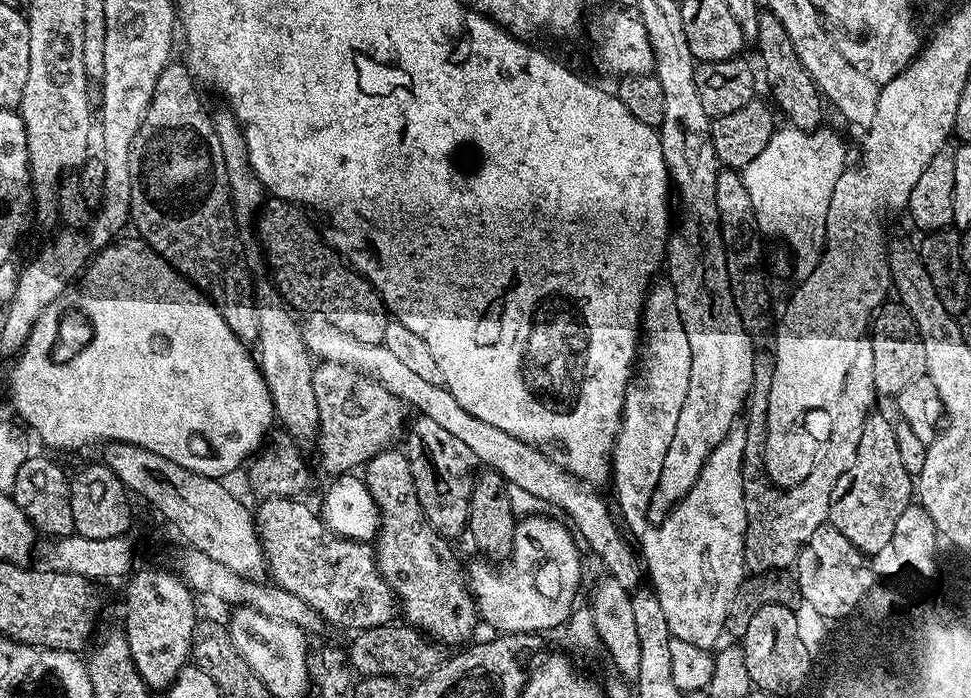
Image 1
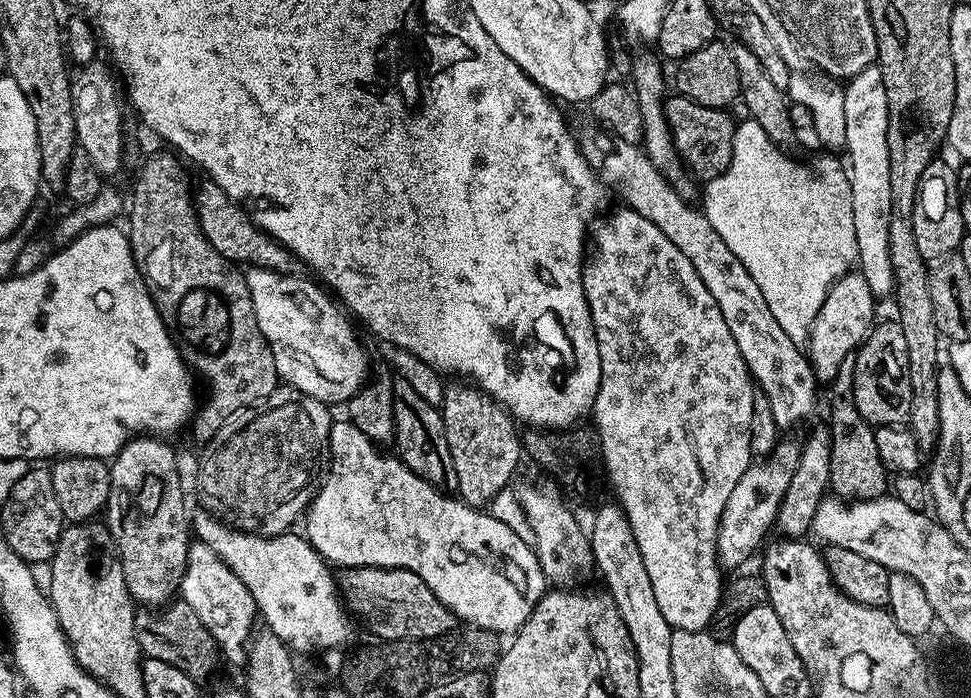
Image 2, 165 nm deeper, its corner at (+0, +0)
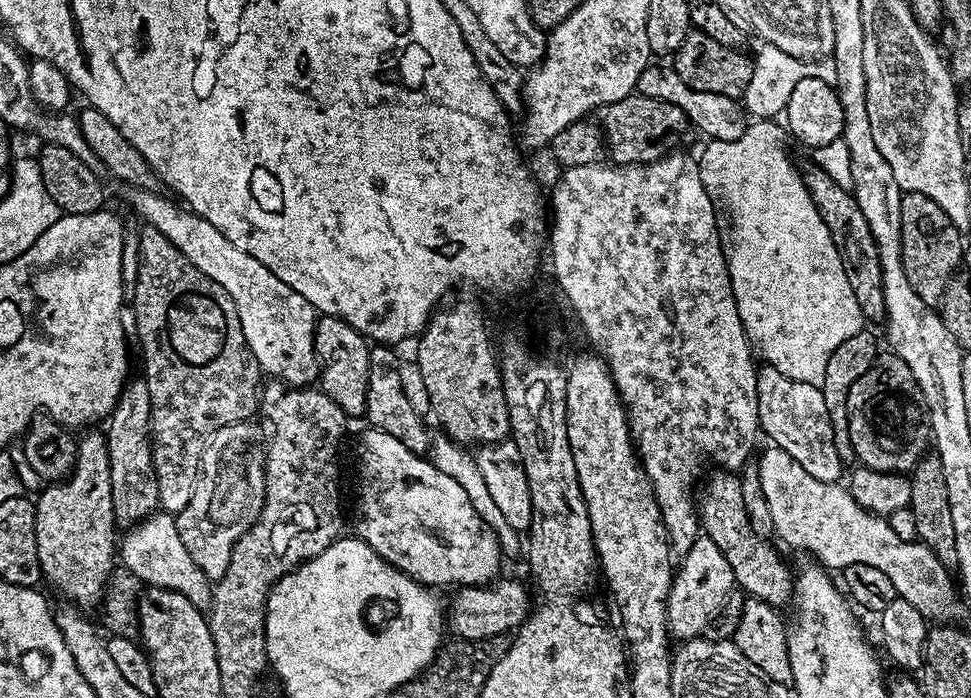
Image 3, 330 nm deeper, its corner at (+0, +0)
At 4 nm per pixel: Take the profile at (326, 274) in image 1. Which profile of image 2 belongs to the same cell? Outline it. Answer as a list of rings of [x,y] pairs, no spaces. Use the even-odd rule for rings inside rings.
[[[201,179],[199,188],[194,192],[196,205],[196,221],[200,224],[202,234],[210,246],[227,260],[239,262],[244,266],[267,268],[270,271],[291,273],[294,257],[287,248],[284,248],[267,232],[264,232],[253,222],[248,213],[239,204],[228,199],[228,195],[216,185],[213,180]]]

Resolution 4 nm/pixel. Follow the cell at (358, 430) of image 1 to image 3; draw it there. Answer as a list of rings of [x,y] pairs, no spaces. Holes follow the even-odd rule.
[[[227,424],[219,428],[208,439],[200,459],[200,473],[196,476],[194,494],[190,494],[190,502],[186,502],[184,509],[175,513],[182,546],[186,546],[186,550],[190,550],[190,558],[194,558],[197,566],[213,582],[220,580],[222,574],[226,574],[226,566],[230,562],[230,554],[234,550],[238,538],[242,538],[242,534],[246,534],[248,527],[260,517],[260,512],[264,509],[264,490],[266,487],[264,474],[260,470],[248,472],[247,466],[244,465],[244,460],[240,457],[240,431],[242,431],[241,425]]]

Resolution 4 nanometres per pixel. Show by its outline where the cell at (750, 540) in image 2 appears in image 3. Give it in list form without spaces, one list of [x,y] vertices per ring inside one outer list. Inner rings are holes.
[[[703,534],[697,536],[695,542],[690,546],[690,550],[683,553],[681,560],[684,561],[681,564],[679,561],[678,567],[675,569],[672,577],[672,589],[668,595],[668,630],[675,639],[677,636],[677,641],[683,642],[699,637],[703,633],[710,618],[716,616],[729,596],[733,595],[736,579],[722,550],[718,550],[718,546],[709,536]]]

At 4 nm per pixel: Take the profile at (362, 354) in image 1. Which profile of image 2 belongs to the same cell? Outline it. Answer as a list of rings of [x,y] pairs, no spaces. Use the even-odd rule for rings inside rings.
[[[249,267],[245,271],[247,289],[250,290],[259,332],[270,346],[277,377],[285,385],[302,390],[308,397],[329,406],[334,406],[336,402],[347,403],[347,400],[367,381],[366,354],[354,336],[348,322],[349,317],[339,308],[335,299],[313,279],[300,278],[296,275],[270,271],[267,268]]]

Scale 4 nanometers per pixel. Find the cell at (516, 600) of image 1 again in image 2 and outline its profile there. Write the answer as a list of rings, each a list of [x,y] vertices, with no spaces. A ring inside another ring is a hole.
[[[347,418],[337,419],[333,423],[326,452],[329,457],[332,455],[328,477],[320,489],[315,489],[312,503],[306,509],[306,539],[324,561],[340,570],[410,570],[418,574],[418,578],[422,578],[430,590],[434,590],[438,602],[448,607],[456,615],[457,621],[497,634],[515,634],[524,627],[546,593],[542,566],[531,543],[523,541],[510,526],[487,511],[472,508],[459,498],[449,498],[430,482],[411,472],[395,455],[383,456],[380,453],[383,451]]]

